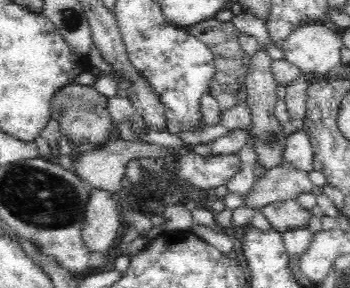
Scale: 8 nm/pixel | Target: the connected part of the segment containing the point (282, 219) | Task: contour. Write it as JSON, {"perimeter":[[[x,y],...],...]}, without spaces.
{"perimeter":[[[296,199],[273,202],[258,209],[269,220],[272,228],[281,233],[308,228],[311,211],[303,208]]]}

